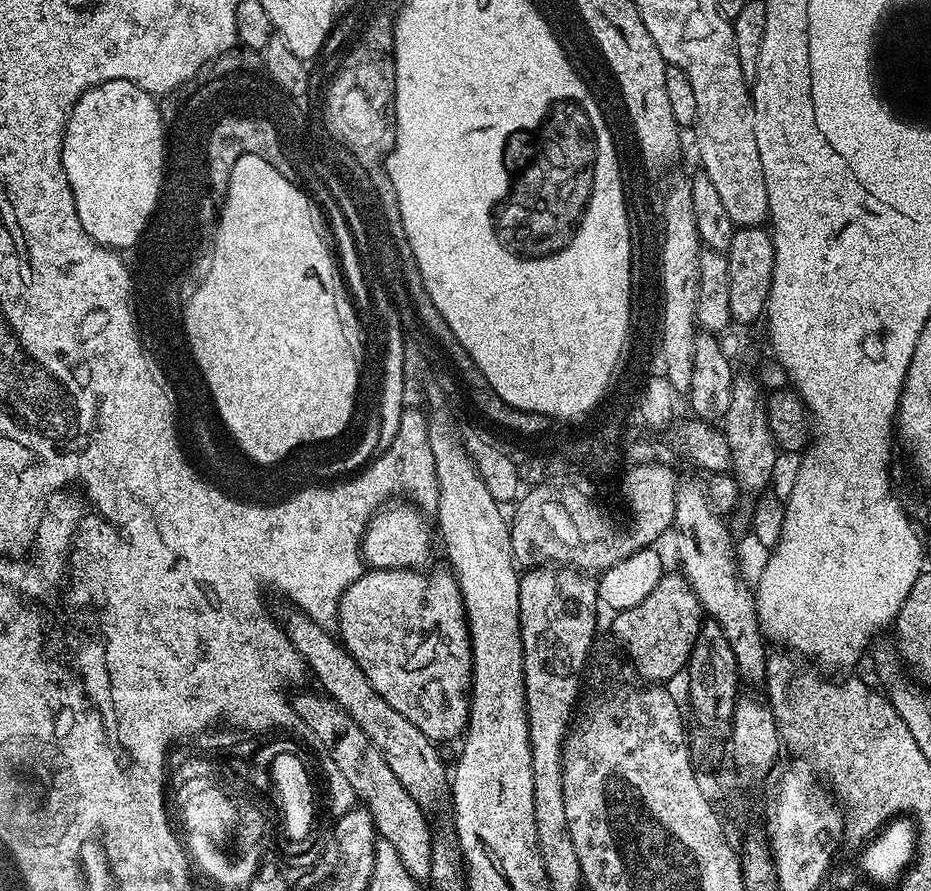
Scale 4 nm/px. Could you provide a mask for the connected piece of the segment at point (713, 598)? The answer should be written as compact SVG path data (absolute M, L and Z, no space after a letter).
M688 480L676 489L676 505L672 528L676 532L676 552L684 563L682 574L694 590L701 609L708 612L715 624L726 634L730 648L734 650L736 668L745 685L766 681L769 649L764 649L766 637L760 630L756 613L756 598L750 584L740 577L736 565L736 548L732 545L733 533L724 525L725 517L712 506L705 485Z

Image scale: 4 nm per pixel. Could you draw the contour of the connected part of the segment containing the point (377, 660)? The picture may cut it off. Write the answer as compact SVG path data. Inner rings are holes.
M447 567L444 568L436 568L433 572L414 568L365 570L354 582L350 582L346 594L342 594L336 615L336 624L338 629L340 628L338 639L344 649L354 658L354 662L358 662L370 686L374 686L374 690L378 690L378 694L382 694L382 698L386 698L386 702L390 702L390 706L394 706L394 710L402 714L402 718L410 718L410 722L414 722L414 726L418 726L418 730L422 730L422 734L426 734L426 738L434 742L452 740L455 736L456 739L463 737L468 727L468 702L472 690L472 637L468 635L468 616L464 613L464 599L455 575Z

